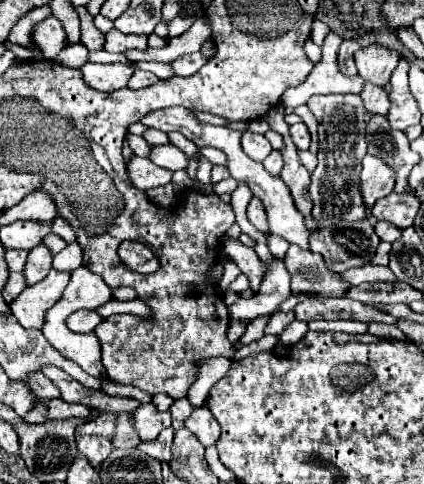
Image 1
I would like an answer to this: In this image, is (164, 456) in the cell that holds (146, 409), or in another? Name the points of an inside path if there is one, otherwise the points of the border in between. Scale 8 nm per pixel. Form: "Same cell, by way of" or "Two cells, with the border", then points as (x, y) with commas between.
Two cells, with the border (141, 442), (155, 440), (155, 438), (157, 438), (157, 436), (159, 436), (159, 434), (164, 429), (172, 427)

